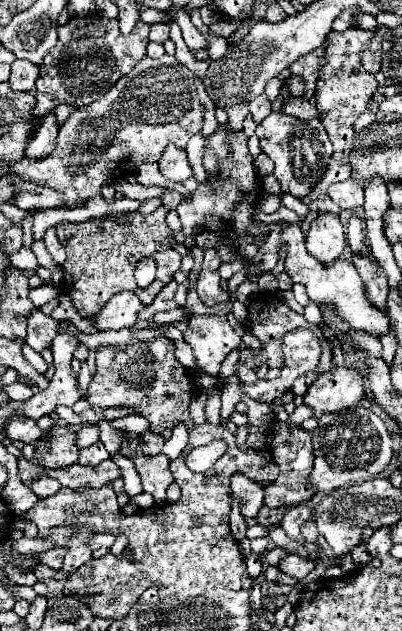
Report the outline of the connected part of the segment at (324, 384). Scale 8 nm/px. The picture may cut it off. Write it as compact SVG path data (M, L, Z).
M335 367L333 373L323 373L309 387L305 405L313 411L311 417L323 417L325 413L337 413L355 407L363 399L365 379L351 367Z

